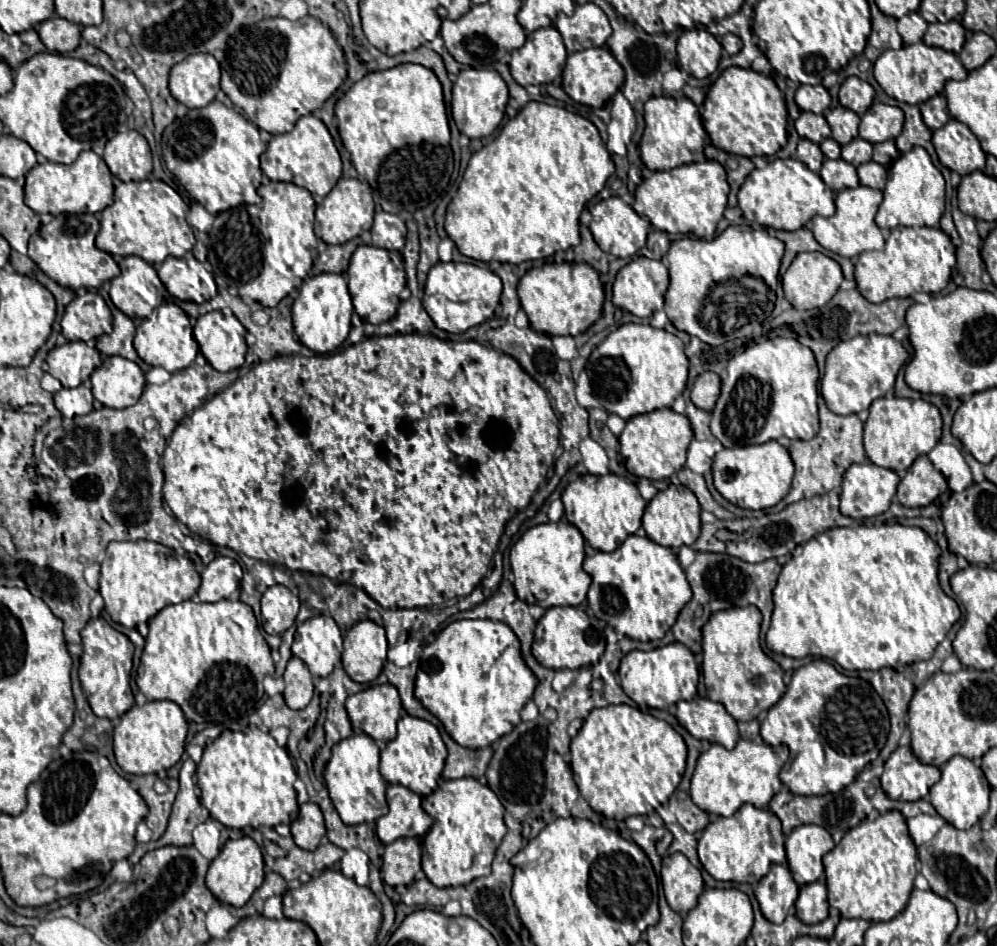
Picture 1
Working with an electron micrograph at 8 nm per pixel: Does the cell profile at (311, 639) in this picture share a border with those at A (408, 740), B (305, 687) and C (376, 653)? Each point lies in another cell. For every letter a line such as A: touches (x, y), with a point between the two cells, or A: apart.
A: apart
B: touches (305, 664)
C: touches (342, 648)

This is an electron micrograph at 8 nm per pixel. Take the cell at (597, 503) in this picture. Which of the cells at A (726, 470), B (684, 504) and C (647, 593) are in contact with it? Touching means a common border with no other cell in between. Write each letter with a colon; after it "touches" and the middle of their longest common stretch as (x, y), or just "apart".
A: apart
B: touches (642, 514)
C: touches (618, 546)

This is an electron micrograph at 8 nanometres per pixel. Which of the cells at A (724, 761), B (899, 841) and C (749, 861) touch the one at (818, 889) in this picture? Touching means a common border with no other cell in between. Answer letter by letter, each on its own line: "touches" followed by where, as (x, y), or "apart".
A: apart
B: touches (826, 895)
C: apart

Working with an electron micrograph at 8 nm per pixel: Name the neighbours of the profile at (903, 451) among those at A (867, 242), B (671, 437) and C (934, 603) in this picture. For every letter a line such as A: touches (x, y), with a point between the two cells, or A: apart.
A: apart
B: apart
C: apart

